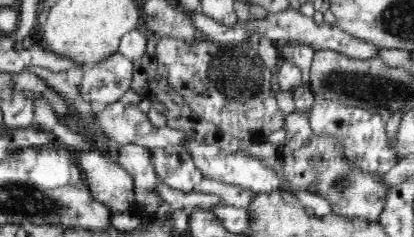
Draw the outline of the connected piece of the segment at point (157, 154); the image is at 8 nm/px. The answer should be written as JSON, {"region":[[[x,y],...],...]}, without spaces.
{"region":[[[185,141],[179,147],[156,148],[152,154],[155,173],[168,187],[178,189],[182,193],[190,193],[203,181],[204,176],[196,168],[192,156],[185,147]]]}

